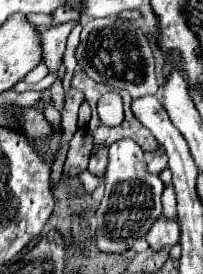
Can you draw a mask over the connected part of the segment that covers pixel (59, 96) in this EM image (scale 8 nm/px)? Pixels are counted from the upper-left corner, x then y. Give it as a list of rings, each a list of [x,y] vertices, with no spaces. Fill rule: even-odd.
[[[59,79],[49,87],[49,93],[51,93],[53,105],[57,107],[57,111],[63,111],[63,105],[65,105],[65,91],[63,91],[63,85],[61,85]]]

